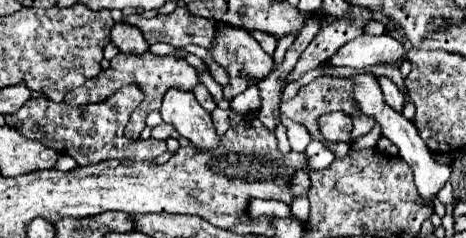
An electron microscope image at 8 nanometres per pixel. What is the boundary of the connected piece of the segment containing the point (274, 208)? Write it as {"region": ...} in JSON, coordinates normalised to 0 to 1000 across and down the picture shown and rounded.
{"region":[[[539,840],[530,899],[539,916],[556,916],[556,908],[607,916],[607,908],[620,908],[620,874],[616,874],[616,857],[594,849],[594,840]]]}

